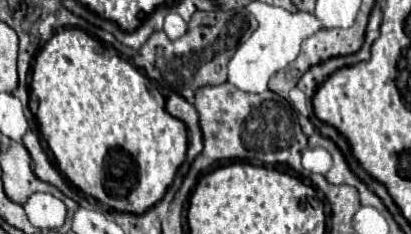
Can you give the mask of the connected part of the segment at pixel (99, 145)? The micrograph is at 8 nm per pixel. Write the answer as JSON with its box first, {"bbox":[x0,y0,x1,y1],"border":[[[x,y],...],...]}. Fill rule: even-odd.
{"bbox":[29,28,187,214],"border":[[[59,28],[51,40],[47,40],[47,44],[39,50],[39,54],[35,56],[35,64],[33,64],[33,80],[31,80],[31,92],[29,92],[35,100],[37,100],[37,122],[39,122],[39,132],[41,136],[47,140],[57,168],[87,196],[97,198],[103,206],[117,210],[117,212],[133,212],[133,214],[143,214],[145,210],[149,210],[153,204],[157,204],[165,190],[171,186],[177,168],[181,166],[181,162],[185,160],[187,154],[187,128],[181,120],[173,118],[167,110],[165,110],[165,98],[161,92],[157,90],[149,90],[147,86],[147,78],[127,60],[123,60],[121,56],[117,56],[115,52],[111,52],[111,48],[107,44],[103,44],[101,40],[89,36],[85,30],[81,28]]]}

